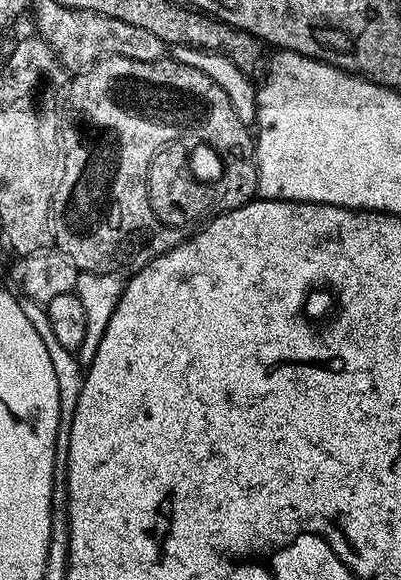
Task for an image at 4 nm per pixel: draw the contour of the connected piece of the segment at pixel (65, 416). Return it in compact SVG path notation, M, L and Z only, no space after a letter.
M23 293L16 295L19 308L23 311L23 316L27 316L27 320L31 323L31 328L35 328L35 332L39 332L39 336L43 340L44 346L47 348L47 356L51 356L51 368L55 368L55 380L59 383L59 428L55 436L55 472L53 473L53 487L51 488L51 544L47 552L47 564L57 564L57 550L69 550L69 489L67 488L67 456L69 455L69 445L71 444L71 420L75 416L75 408L79 404L79 392L83 392L83 384L85 383L85 370L79 361L78 355L72 350L63 348L59 344L59 339L51 332L51 324L47 321L47 312L44 305L35 300L31 300L31 296Z

